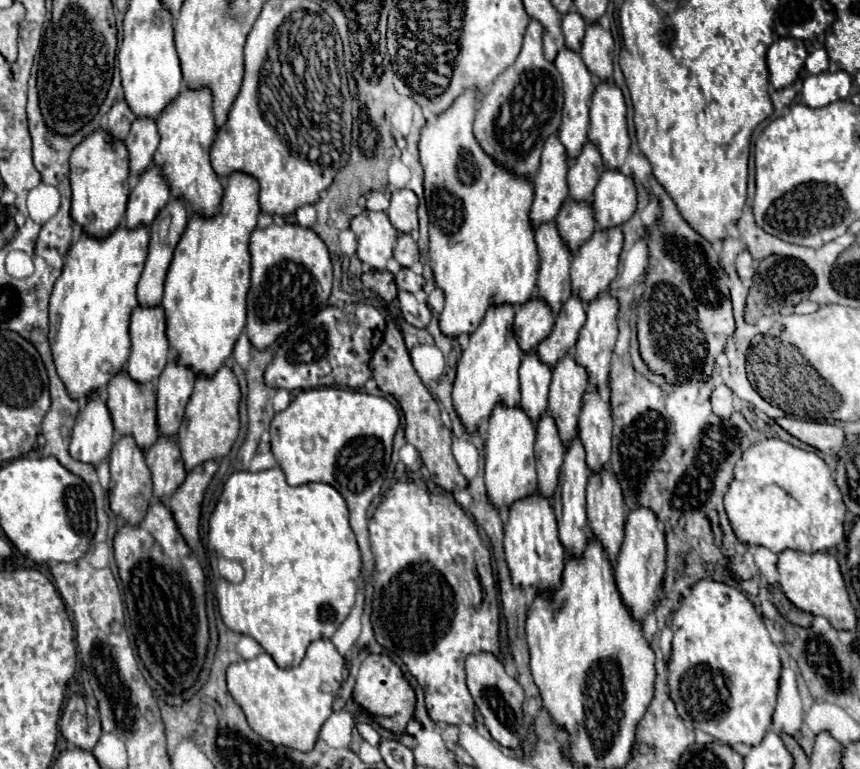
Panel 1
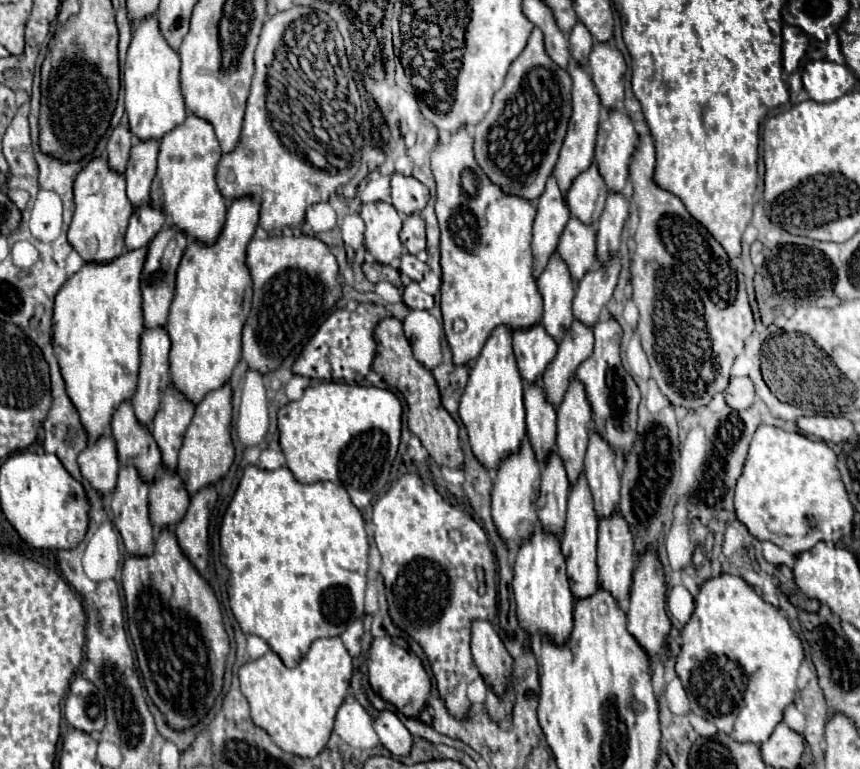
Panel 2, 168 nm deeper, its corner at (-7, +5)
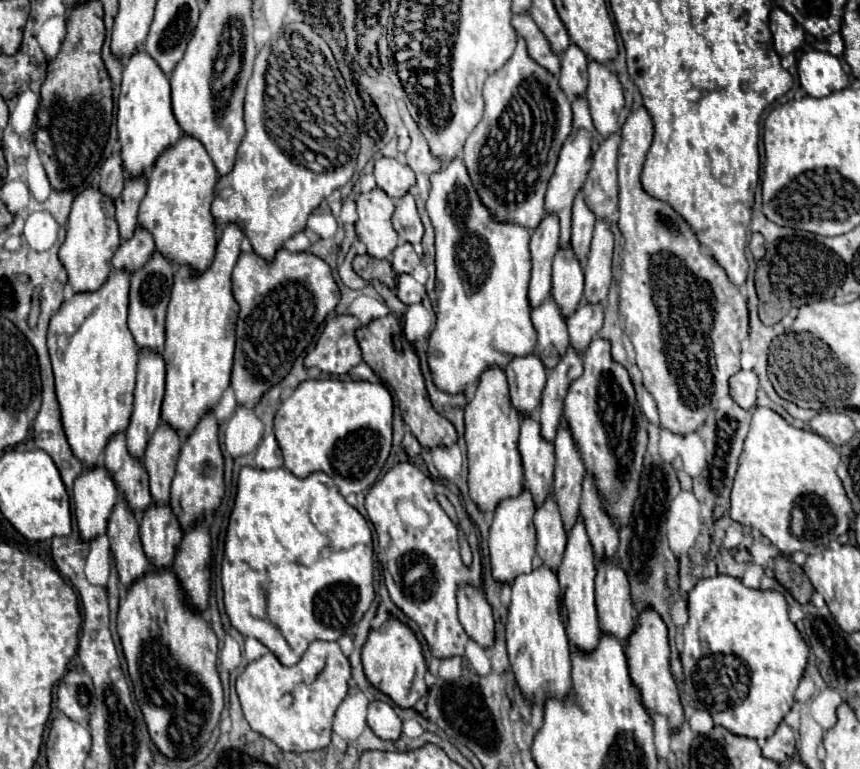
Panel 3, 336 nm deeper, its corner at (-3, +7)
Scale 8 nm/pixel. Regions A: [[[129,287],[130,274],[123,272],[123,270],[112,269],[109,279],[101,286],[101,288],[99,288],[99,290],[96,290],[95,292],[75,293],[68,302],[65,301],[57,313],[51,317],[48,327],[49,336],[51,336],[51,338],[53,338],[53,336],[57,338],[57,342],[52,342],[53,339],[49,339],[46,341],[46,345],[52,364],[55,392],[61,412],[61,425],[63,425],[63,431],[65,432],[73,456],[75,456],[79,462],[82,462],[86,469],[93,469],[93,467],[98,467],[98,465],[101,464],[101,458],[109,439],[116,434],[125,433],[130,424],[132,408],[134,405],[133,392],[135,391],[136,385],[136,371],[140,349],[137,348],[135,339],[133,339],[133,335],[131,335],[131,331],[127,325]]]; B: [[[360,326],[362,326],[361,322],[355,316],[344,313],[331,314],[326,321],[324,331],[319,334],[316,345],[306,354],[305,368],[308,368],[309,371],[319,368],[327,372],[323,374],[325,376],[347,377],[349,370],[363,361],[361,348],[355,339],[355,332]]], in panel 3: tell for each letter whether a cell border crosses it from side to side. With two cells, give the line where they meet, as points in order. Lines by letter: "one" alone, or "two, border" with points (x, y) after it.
A: one
B: one

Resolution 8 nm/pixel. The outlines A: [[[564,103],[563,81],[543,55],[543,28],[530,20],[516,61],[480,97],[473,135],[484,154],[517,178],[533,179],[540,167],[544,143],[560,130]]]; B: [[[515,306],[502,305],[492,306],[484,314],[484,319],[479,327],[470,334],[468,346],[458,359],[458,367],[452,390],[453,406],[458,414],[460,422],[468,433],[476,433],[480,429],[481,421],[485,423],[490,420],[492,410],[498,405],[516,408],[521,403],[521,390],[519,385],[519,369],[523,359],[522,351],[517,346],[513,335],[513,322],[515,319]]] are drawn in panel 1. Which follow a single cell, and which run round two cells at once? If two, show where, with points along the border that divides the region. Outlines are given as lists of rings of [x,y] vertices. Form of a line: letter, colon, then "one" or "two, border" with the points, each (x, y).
A: one
B: one

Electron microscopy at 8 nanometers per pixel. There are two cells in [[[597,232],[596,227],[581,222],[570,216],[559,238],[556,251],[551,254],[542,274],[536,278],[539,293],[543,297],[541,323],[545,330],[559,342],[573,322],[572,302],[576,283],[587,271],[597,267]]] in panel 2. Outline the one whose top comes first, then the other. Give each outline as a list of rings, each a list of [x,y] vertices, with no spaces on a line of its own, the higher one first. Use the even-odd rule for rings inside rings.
[[[570,216],[559,238],[556,252],[569,267],[574,283],[597,267],[596,227]]]
[[[555,251],[536,278],[539,293],[543,297],[541,323],[545,330],[559,342],[573,322],[572,302],[575,296],[574,283],[569,267]]]

